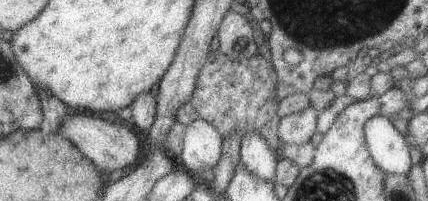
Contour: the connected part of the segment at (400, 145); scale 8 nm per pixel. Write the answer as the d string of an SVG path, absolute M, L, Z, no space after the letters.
M371 116L364 123L363 133L372 160L383 173L407 175L412 164L407 142L389 118Z

